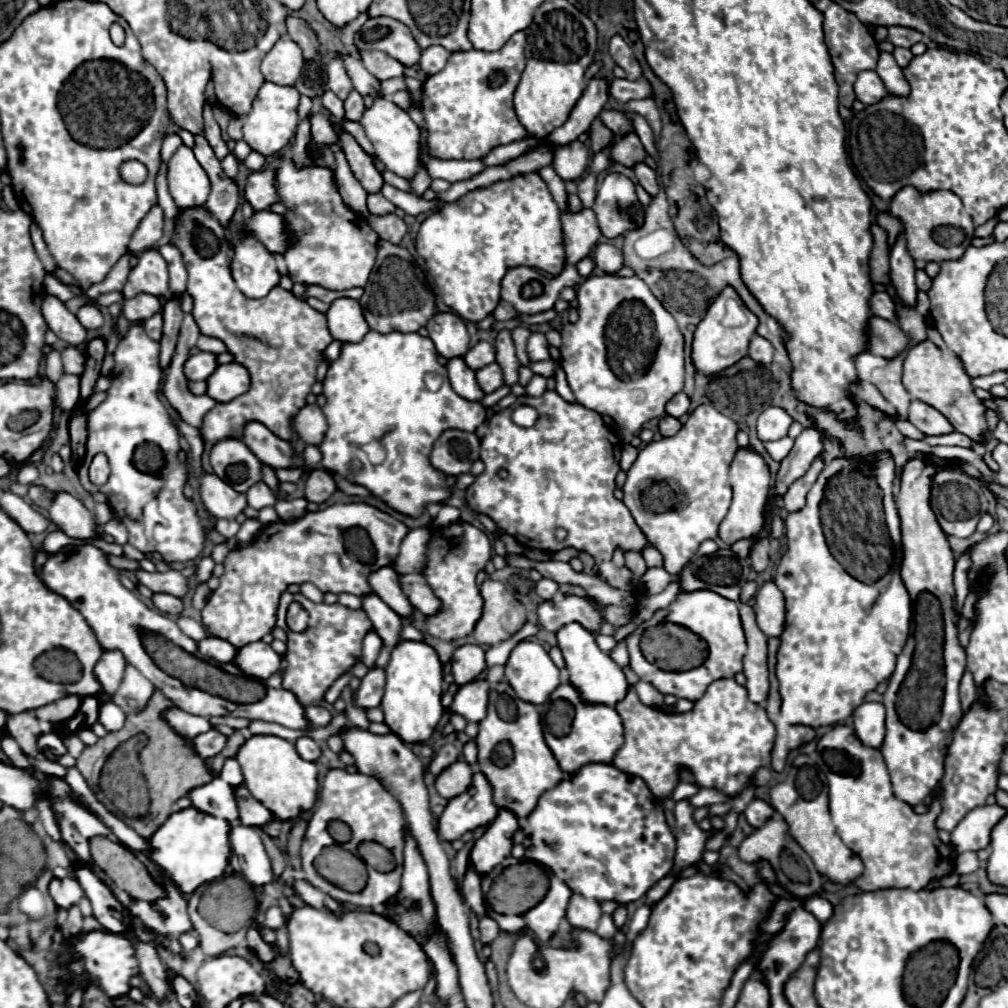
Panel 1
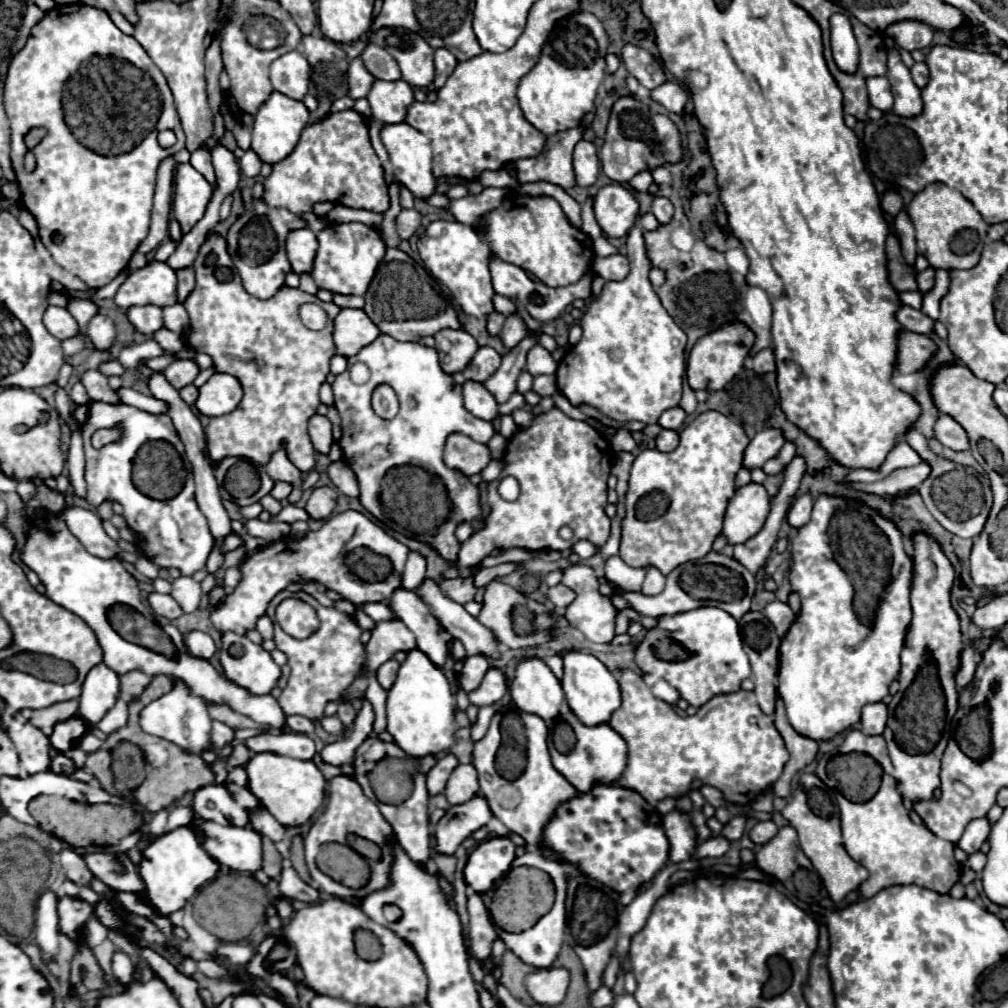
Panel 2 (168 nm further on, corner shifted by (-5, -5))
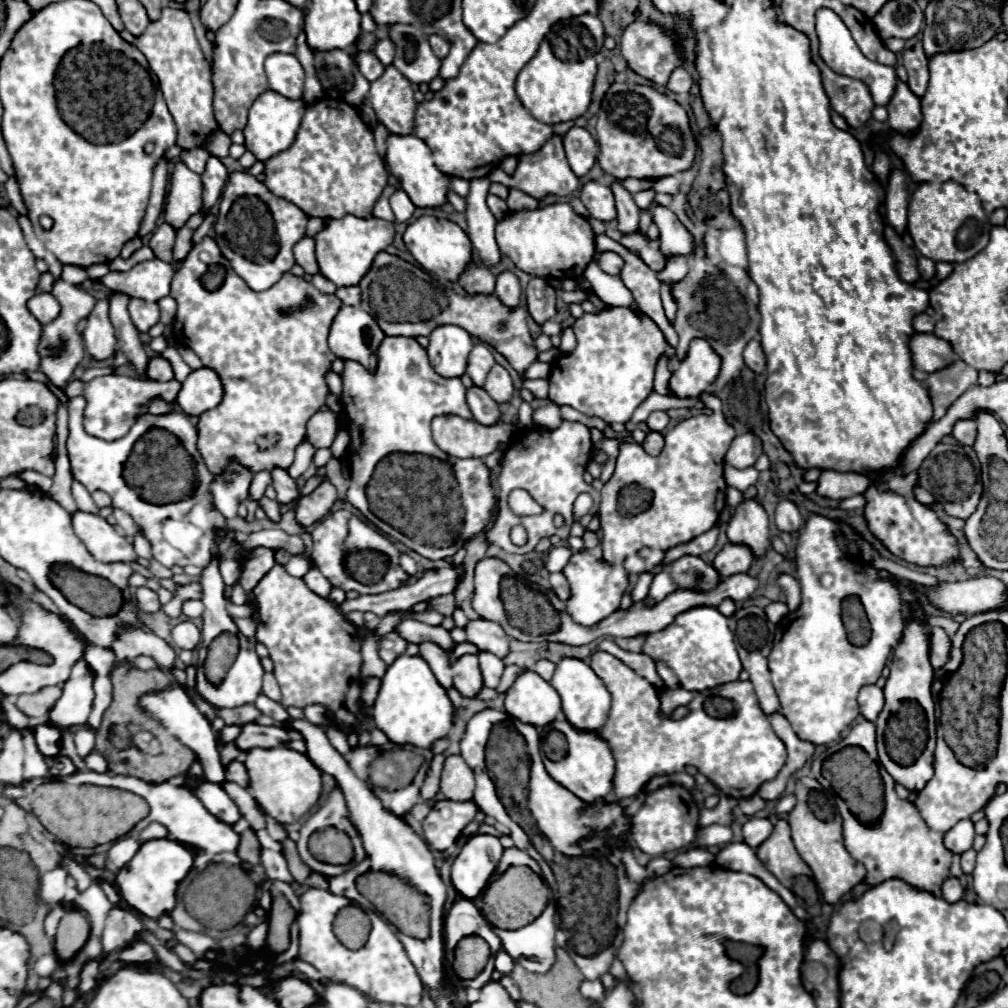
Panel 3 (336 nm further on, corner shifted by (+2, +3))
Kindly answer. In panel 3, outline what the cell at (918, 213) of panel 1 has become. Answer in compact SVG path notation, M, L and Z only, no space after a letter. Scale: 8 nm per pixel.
M952 180L922 182L910 198L908 232L916 250L934 262L964 262L974 258L988 244L990 228L992 224L988 224L988 216L976 196Z

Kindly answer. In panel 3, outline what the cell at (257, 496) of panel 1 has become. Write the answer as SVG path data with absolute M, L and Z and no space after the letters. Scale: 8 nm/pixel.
M260 498L260 506L262 506L262 510L266 512L266 516L270 518L270 520L280 520L280 512L278 512L278 502L276 500L270 500L270 498Z

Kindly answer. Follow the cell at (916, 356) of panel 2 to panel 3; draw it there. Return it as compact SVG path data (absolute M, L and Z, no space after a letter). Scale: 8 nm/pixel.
M916 332L910 338L910 352L912 352L914 370L926 372L926 374L940 370L954 360L950 344L946 340L940 340L934 334Z

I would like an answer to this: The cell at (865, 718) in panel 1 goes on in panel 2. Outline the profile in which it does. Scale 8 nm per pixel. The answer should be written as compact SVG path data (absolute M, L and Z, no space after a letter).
M883 702L867 704L861 716L861 730L865 734L883 734L887 722L887 706Z

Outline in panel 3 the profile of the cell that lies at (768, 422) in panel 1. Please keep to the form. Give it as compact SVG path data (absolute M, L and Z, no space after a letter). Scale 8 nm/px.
M746 432L732 440L726 452L726 464L734 468L750 468L754 466L760 454L762 454L762 440L756 434Z

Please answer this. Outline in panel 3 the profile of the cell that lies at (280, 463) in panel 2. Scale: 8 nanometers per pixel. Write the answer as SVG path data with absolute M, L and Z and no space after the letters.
M272 468L272 486L276 488L278 502L290 502L298 496L298 486L296 480L288 474L286 468Z

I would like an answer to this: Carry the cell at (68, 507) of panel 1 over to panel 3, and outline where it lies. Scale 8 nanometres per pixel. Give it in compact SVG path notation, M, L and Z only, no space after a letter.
M74 512L72 528L84 542L88 552L100 562L134 562L138 556L134 548L98 514Z

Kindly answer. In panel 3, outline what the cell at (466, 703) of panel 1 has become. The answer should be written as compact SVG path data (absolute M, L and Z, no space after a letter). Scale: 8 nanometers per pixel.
M480 652L480 672L486 688L496 688L500 682L500 676L504 672L504 662L498 656L492 656L490 652Z

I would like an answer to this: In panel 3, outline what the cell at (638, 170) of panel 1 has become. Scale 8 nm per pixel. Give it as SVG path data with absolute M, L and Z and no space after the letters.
M656 204L652 208L652 218L660 230L662 252L672 252L672 254L690 254L692 252L692 236L680 224L680 220L676 218L676 214L672 210Z

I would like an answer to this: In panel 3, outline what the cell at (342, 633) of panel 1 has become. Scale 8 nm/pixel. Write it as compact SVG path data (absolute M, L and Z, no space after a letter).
M276 564L256 586L254 604L258 622L256 640L268 648L274 662L274 676L282 690L280 704L284 708L324 704L338 724L370 728L366 708L358 702L364 682L360 676L362 636L360 630L346 620L340 608L314 594L302 578L290 576L280 564Z

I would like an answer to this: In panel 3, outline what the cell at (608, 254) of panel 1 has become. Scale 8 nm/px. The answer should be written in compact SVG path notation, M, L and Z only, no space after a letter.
M602 252L600 260L598 260L598 266L606 272L606 274L612 274L612 276L618 276L622 266L624 266L624 260L620 254L616 252Z

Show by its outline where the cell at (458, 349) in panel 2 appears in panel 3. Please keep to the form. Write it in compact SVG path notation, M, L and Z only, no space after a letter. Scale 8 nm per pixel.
M438 326L430 334L428 358L432 368L446 378L462 376L472 350L470 334L460 326Z

